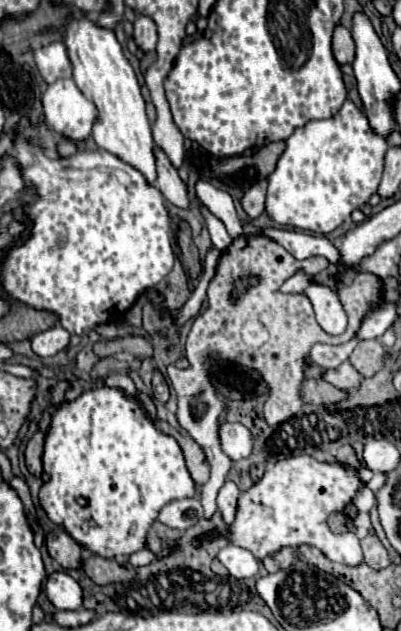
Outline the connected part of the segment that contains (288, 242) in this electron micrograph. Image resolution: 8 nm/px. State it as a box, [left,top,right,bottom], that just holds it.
[264,229,338,265]

